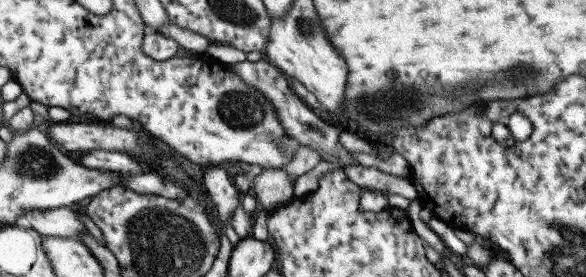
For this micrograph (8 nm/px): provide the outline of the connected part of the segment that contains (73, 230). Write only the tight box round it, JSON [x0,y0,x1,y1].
[23,207,88,240]

